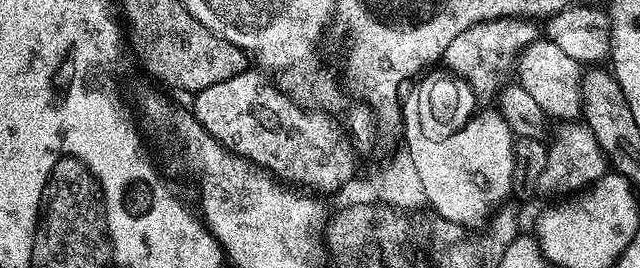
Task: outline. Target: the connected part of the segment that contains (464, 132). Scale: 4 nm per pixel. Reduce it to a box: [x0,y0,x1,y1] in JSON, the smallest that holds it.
[427,108,515,226]

